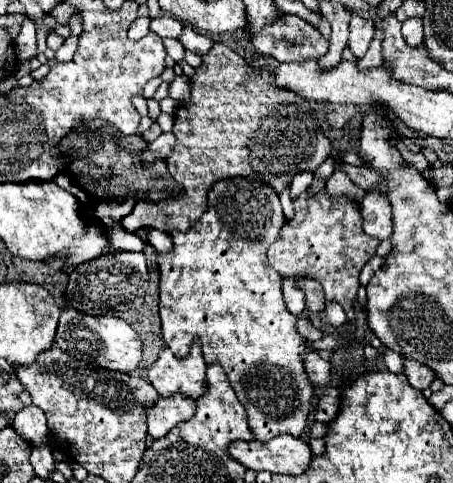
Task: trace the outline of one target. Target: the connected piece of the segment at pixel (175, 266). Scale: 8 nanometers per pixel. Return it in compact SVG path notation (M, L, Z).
M228 178L228 180L218 180L214 182L214 186L208 190L208 208L206 212L202 214L202 218L186 232L176 232L172 230L170 232L170 238L172 238L172 250L166 252L166 254L160 254L158 252L158 270L160 270L160 322L162 322L162 338L166 342L168 348L172 348L172 352L178 356L178 358L184 358L186 352L190 350L190 344L194 338L200 340L202 344L202 352L204 352L204 360L208 364L220 364L230 380L230 386L234 388L238 400L242 402L242 406L246 408L246 414L248 414L248 426L250 426L250 432L254 434L256 440L260 442L268 442L272 440L274 436L278 434L292 434L294 438L300 438L304 428L306 428L306 422L308 422L308 416L310 416L310 400L312 400L312 384L310 380L306 378L306 372L304 372L304 366L302 366L302 350L306 350L306 338L302 338L298 332L296 332L296 322L300 316L296 314L290 314L286 310L286 304L284 304L284 298L282 298L282 276L270 266L268 262L268 256L266 256L266 250L268 246L274 242L274 238L278 238L278 230L282 228L282 222L286 222L284 214L282 214L282 206L280 206L280 200L278 200L278 194L274 192L272 186L264 184L264 182L256 182L256 180L248 180L248 178Z

